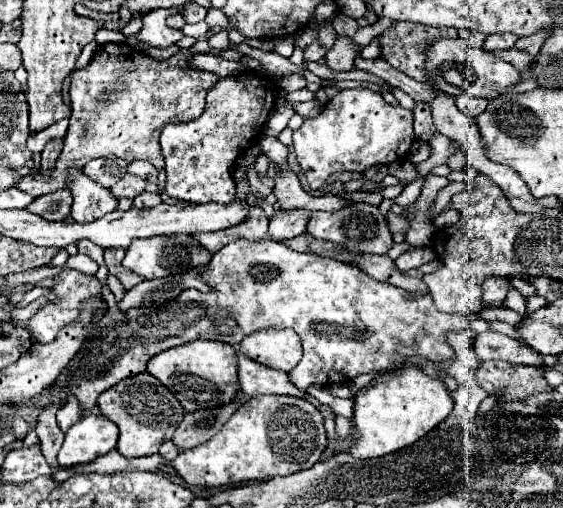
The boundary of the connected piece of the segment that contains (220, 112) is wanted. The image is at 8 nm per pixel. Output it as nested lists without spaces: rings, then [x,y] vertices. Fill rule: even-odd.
[[[239,74],[239,76],[225,76],[215,82],[215,86],[207,94],[205,112],[189,123],[169,124],[161,132],[161,150],[165,158],[165,172],[167,172],[167,196],[189,202],[189,204],[221,204],[227,206],[235,202],[235,180],[233,168],[237,158],[257,140],[261,138],[261,128],[267,122],[271,108],[275,106],[275,92],[277,86],[271,78],[263,78],[259,74]]]

